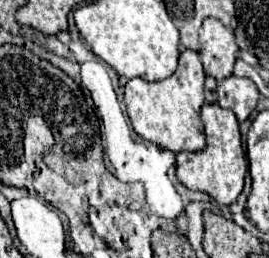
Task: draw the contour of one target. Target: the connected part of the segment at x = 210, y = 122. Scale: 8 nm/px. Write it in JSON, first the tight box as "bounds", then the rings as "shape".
{"bounds":[177,104,247,206],"shape":[[[205,104],[201,108],[201,120],[205,124],[207,146],[203,152],[181,152],[177,154],[177,178],[189,188],[209,194],[217,204],[231,206],[237,202],[237,196],[243,190],[245,174],[247,174],[247,160],[241,146],[241,132],[239,122],[231,110],[221,108],[219,104]]]}

